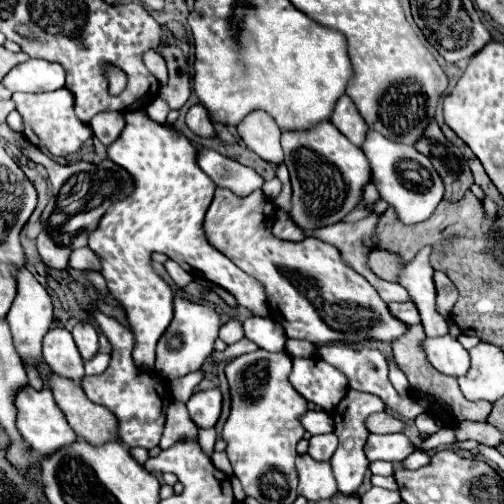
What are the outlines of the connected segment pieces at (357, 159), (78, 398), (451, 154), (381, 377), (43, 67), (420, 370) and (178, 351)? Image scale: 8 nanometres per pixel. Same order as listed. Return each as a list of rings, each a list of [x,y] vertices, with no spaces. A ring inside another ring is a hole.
[[[330,121],[304,131],[282,131],[284,163],[292,179],[292,221],[302,229],[316,229],[342,221],[362,199],[362,187],[370,181],[370,163],[360,147],[352,145]]]
[[[48,373],[46,377],[50,391],[54,393],[56,405],[66,413],[66,421],[76,431],[78,437],[92,445],[102,445],[106,441],[116,441],[116,417],[102,405],[92,403],[82,391],[80,383],[68,381],[66,377],[56,377]]]
[[[434,119],[428,123],[428,129],[424,129],[424,137],[416,143],[416,149],[430,157],[434,169],[442,177],[446,187],[444,199],[460,201],[472,185],[472,171],[462,151],[444,137]]]
[[[332,342],[326,343],[326,345],[320,345],[320,347],[318,347],[318,355],[320,355],[326,363],[330,363],[330,365],[334,365],[336,369],[340,369],[342,373],[346,373],[346,377],[348,377],[352,389],[364,391],[364,393],[372,393],[372,395],[380,397],[380,399],[384,401],[386,409],[396,411],[402,419],[416,419],[418,415],[426,413],[426,409],[420,405],[420,401],[418,401],[416,397],[412,397],[412,395],[408,395],[408,393],[406,393],[406,395],[400,395],[400,393],[392,387],[392,383],[390,383],[390,379],[388,379],[388,363],[386,363],[384,355],[382,355],[378,349],[368,349],[368,347],[355,349],[351,344]]]
[[[28,59],[26,63],[16,65],[4,77],[2,83],[10,91],[24,91],[24,93],[56,91],[64,87],[64,69],[60,63],[50,63],[44,59]]]
[[[408,325],[408,333],[404,333],[404,337],[398,337],[396,341],[392,341],[392,353],[394,353],[394,359],[398,363],[398,367],[404,371],[409,384],[412,389],[419,391],[423,394],[432,396],[435,401],[441,405],[452,417],[458,417],[458,419],[470,419],[473,422],[487,422],[487,417],[492,410],[492,403],[488,401],[466,401],[464,395],[460,393],[460,388],[457,379],[454,377],[448,377],[438,373],[436,369],[430,365],[422,349],[420,349],[420,341],[424,339],[424,329],[422,325]]]
[[[182,297],[174,299],[174,319],[166,333],[158,341],[156,349],[156,373],[162,379],[176,379],[184,377],[192,371],[198,371],[204,363],[204,359],[214,351],[214,341],[218,337],[220,329],[220,315],[206,305],[198,305],[192,301],[186,301]]]

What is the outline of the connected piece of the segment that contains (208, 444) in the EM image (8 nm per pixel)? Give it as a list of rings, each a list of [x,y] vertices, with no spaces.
[[[198,429],[198,443],[204,449],[204,453],[212,455],[214,441],[216,441],[216,431],[214,429]]]

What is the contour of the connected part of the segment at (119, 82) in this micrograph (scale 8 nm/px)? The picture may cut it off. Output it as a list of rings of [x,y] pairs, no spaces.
[[[106,69],[110,81],[110,93],[120,93],[126,87],[126,75],[120,69]]]

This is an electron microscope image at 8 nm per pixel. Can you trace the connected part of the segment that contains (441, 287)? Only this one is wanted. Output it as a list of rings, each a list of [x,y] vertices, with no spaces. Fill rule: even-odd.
[[[440,271],[434,273],[434,285],[436,285],[436,291],[438,291],[438,295],[436,295],[436,309],[438,309],[440,315],[448,317],[452,307],[454,307],[454,303],[456,303],[456,299],[458,299],[458,291],[452,285],[452,281]]]

